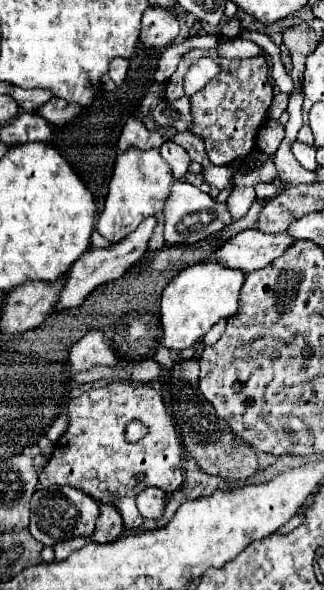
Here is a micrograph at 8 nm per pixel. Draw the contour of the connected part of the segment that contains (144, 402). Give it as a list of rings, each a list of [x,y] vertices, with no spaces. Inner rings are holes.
[[[111,382],[73,398],[67,406],[67,416],[67,430],[55,442],[53,456],[39,474],[43,488],[75,486],[99,504],[115,506],[123,518],[125,530],[137,530],[141,528],[143,518],[135,506],[135,496],[149,486],[171,494],[183,484],[181,458],[185,450],[155,388]],[[133,420],[147,426],[147,434],[137,442],[125,438],[125,428]]]

